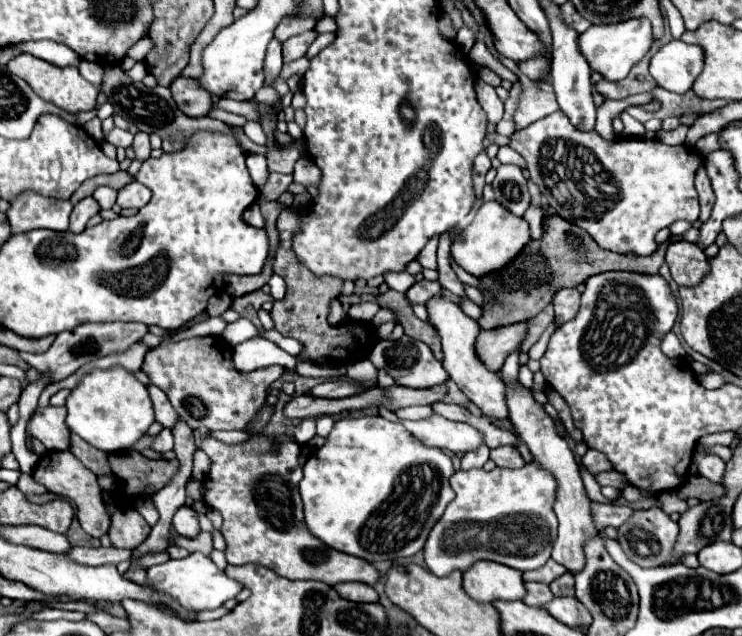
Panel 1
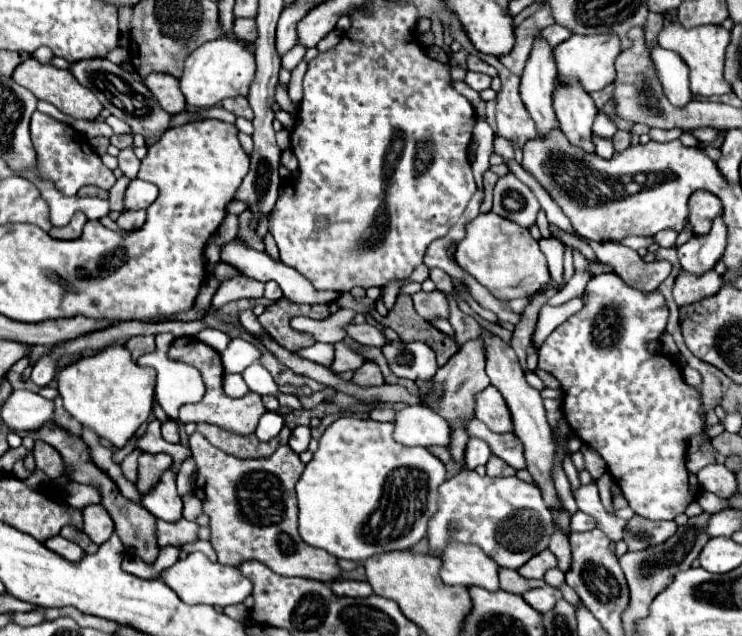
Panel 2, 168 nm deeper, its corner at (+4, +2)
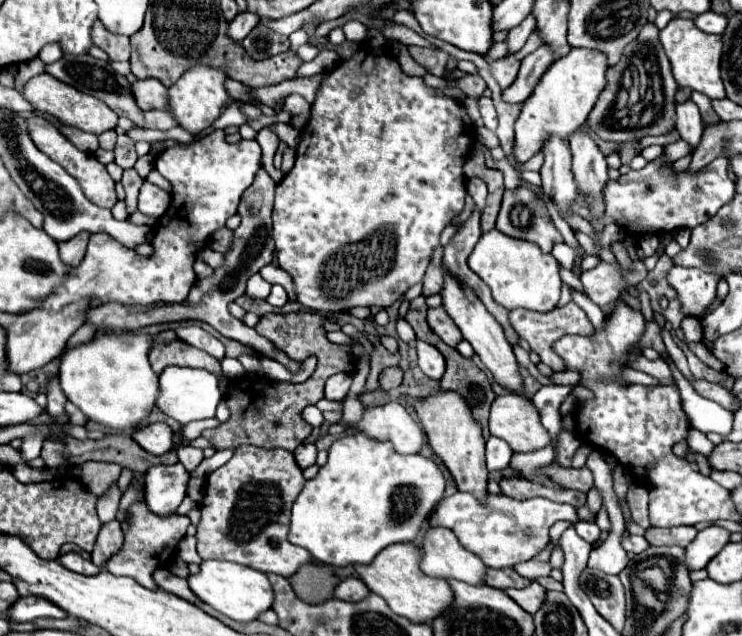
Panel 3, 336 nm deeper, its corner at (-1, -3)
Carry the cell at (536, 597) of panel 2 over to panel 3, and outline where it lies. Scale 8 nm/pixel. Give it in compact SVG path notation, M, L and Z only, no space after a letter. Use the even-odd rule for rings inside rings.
M531 582L527 588L521 588L521 590L515 590L515 588L509 588L509 590L505 590L523 610L527 610L529 614L535 614L541 606L543 606L543 602L545 602L545 598L547 598L547 590L539 584L539 582Z

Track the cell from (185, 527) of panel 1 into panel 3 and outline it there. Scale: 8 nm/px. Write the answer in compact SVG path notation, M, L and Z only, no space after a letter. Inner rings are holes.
M181 462L173 466L155 466L145 474L145 504L157 516L175 514L187 494L189 472Z

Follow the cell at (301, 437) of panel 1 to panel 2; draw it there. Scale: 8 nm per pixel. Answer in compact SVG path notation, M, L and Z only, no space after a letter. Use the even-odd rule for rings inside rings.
M296 427L290 435L290 441L288 441L288 445L292 447L294 453L306 451L308 443L310 443L310 429L308 427Z

